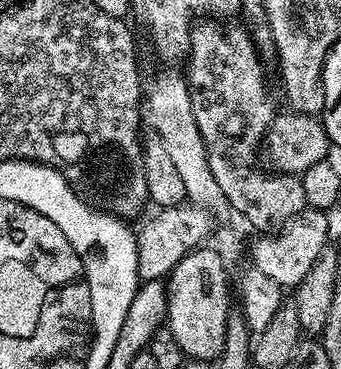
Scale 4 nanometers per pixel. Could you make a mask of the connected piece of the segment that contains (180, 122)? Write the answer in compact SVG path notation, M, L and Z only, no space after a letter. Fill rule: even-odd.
M155 76L145 84L145 99L141 104L145 120L150 131L161 134L165 142L165 150L169 150L169 158L173 158L173 166L177 166L181 174L181 182L185 182L187 200L198 202L208 210L228 207L226 198L217 186L217 178L213 178L213 170L207 165L205 142L197 130L197 120L193 118L193 102L187 81L179 76Z

